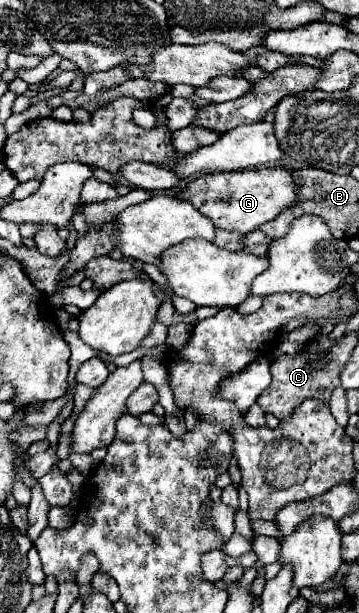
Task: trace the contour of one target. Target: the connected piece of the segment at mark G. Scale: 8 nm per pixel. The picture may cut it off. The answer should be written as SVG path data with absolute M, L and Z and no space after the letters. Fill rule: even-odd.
M255 168L235 172L211 172L191 180L179 198L191 202L203 216L213 220L217 228L239 230L243 234L257 230L265 222L275 220L283 210L299 200L299 186L295 184L293 170L287 168Z

